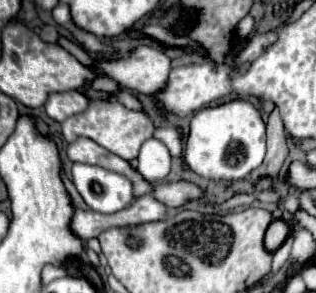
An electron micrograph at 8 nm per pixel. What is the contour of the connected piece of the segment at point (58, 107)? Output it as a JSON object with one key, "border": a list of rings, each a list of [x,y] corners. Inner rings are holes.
{"border":[[[65,91],[49,95],[45,103],[45,111],[55,121],[65,121],[71,115],[83,113],[89,107],[89,97],[81,91]]]}

